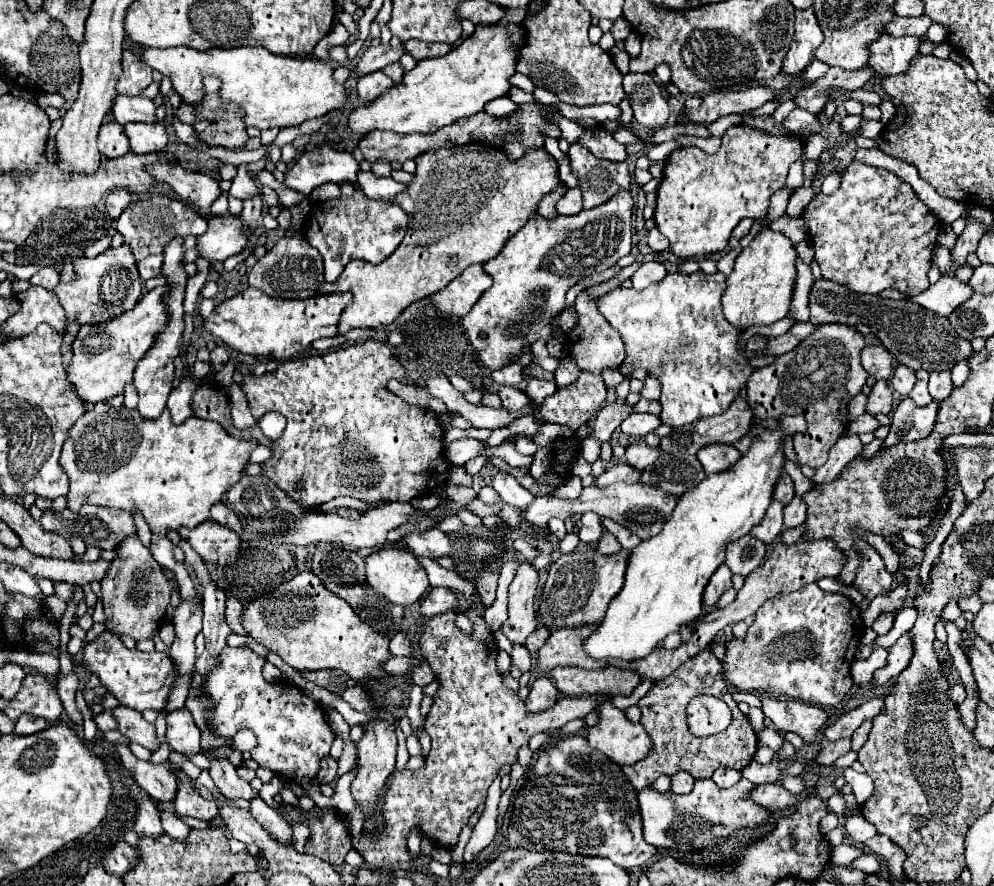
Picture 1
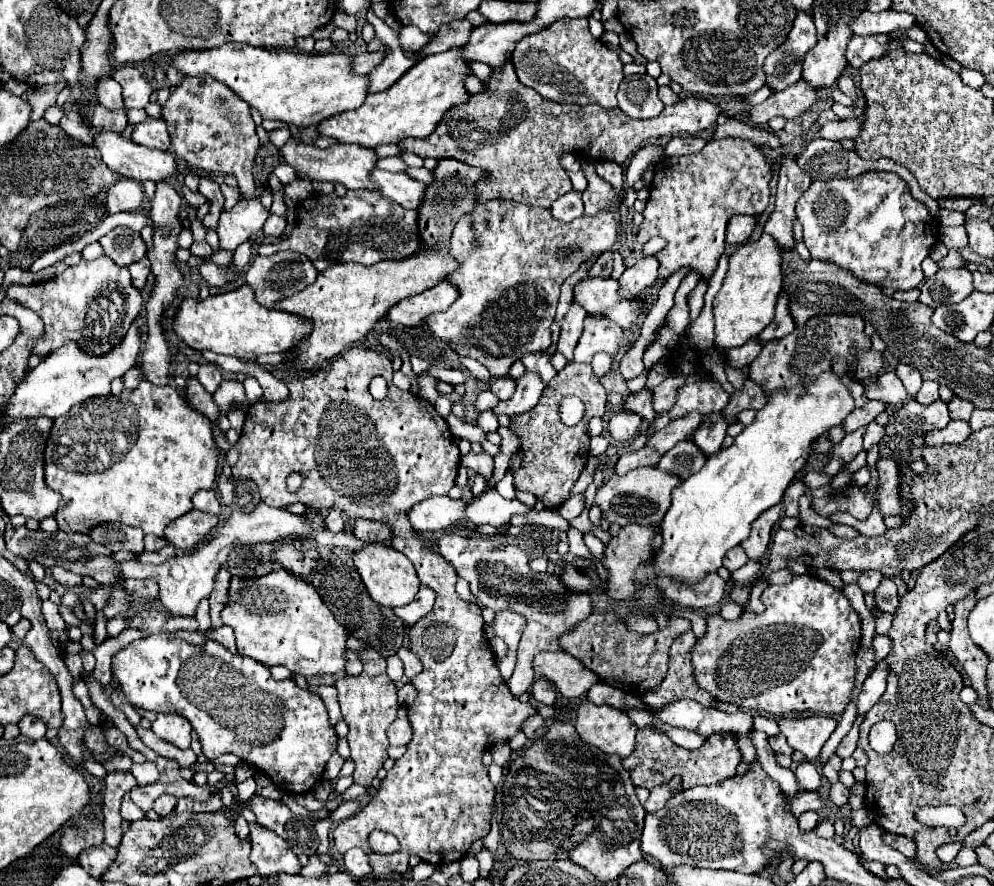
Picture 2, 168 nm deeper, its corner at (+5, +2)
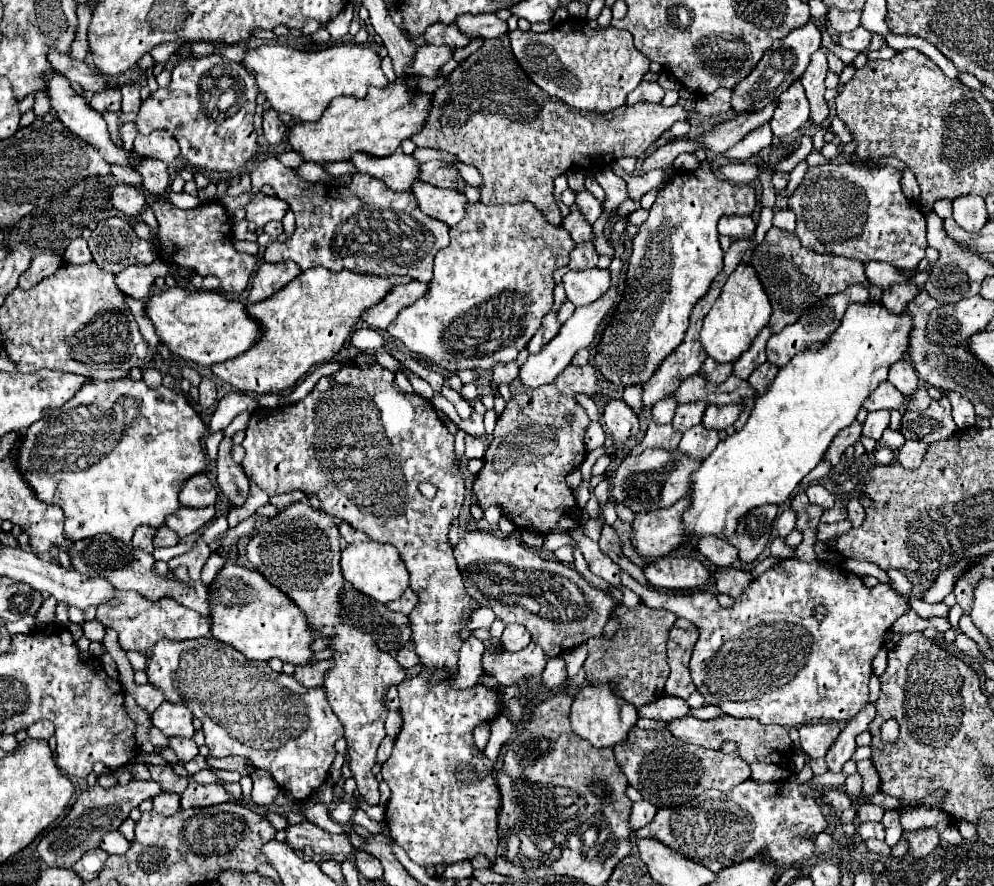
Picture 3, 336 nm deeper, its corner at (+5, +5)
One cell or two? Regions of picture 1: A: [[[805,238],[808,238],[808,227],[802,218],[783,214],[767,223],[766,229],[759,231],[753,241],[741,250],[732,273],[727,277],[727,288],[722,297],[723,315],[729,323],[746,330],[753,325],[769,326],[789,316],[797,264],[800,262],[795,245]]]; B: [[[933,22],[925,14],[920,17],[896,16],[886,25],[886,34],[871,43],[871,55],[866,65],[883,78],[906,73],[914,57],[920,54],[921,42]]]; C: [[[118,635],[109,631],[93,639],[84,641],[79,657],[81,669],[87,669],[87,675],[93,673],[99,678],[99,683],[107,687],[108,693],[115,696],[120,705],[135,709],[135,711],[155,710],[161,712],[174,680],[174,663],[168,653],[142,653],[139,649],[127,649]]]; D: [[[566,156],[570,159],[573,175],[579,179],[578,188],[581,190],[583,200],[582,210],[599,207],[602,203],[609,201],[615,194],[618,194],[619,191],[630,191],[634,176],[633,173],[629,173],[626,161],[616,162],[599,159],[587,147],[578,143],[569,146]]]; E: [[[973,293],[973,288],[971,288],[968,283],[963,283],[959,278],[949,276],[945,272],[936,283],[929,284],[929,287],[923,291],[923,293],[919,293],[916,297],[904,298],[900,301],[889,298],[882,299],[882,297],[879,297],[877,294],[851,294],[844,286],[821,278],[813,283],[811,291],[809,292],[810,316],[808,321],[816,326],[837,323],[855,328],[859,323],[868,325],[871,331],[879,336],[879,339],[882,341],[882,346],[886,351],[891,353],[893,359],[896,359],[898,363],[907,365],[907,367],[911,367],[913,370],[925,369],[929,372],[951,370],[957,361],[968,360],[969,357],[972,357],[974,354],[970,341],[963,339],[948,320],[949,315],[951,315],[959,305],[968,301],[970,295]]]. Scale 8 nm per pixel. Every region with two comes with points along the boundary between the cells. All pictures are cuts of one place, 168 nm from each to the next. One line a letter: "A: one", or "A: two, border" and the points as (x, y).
A: two, border (767, 227), (781, 232), (794, 245)
B: two, border (886, 34), (894, 36), (916, 35), (922, 39)
C: one
D: one
E: two, border (907, 299), (927, 308), (947, 318)

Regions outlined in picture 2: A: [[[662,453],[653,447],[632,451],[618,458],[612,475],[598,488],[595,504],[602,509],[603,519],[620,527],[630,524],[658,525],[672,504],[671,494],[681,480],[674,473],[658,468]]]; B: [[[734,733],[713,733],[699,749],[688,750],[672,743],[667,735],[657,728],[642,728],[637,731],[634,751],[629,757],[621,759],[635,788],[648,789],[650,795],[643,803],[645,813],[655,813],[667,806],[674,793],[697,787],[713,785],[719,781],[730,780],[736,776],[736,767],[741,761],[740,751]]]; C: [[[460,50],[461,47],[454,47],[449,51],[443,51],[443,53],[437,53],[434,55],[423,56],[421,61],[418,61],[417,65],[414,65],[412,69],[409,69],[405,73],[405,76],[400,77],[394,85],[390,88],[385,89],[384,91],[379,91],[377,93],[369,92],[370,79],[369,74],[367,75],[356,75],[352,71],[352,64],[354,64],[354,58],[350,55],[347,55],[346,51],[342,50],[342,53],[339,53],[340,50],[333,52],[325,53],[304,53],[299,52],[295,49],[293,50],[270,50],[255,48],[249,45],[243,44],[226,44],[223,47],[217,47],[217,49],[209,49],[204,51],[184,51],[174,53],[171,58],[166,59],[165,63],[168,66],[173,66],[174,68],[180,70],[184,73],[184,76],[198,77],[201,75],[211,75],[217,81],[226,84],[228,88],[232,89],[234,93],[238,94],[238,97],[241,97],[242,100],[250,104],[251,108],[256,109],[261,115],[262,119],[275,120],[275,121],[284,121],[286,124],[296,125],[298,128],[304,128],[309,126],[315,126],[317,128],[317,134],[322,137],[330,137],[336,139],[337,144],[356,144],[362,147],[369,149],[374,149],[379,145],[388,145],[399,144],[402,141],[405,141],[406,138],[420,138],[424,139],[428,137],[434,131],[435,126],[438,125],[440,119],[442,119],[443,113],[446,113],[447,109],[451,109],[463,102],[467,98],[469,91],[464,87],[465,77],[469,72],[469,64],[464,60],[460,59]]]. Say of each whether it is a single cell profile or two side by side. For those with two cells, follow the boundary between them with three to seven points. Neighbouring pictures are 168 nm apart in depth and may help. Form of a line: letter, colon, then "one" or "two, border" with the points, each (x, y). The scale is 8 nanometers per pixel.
A: two, border (657, 466), (638, 466), (623, 473), (615, 472)
B: two, border (651, 792), (675, 775), (680, 778), (676, 792)
C: two, border (369, 92), (363, 103), (356, 108), (332, 114), (315, 126)

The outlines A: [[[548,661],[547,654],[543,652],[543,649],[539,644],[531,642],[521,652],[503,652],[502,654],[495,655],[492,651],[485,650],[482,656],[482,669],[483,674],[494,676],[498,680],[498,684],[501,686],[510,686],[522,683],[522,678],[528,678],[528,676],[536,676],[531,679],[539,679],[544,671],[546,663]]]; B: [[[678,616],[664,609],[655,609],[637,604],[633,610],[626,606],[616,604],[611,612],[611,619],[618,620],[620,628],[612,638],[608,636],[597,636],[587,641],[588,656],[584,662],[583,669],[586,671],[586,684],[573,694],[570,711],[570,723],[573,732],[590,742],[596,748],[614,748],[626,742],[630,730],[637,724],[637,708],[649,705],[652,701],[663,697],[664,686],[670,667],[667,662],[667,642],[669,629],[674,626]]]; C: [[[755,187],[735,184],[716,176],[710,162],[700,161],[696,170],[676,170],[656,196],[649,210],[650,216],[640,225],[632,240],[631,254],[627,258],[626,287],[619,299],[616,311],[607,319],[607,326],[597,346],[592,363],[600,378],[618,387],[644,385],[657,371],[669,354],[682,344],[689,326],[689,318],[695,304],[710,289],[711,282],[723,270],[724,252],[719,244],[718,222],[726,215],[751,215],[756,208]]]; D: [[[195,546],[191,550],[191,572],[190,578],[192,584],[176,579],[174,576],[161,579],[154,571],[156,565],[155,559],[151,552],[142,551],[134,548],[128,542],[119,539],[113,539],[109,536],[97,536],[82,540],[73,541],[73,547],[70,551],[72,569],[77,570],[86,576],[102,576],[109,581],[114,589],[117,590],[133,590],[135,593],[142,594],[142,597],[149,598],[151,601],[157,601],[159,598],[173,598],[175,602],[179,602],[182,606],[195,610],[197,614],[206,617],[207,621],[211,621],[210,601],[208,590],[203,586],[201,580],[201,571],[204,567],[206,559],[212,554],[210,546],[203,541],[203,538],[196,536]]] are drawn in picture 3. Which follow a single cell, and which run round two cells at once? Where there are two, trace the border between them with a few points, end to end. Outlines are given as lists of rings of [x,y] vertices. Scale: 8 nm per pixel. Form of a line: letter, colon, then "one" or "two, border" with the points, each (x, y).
A: one
B: two, border (586, 684), (606, 683), (614, 692), (636, 709)
C: one
D: one

